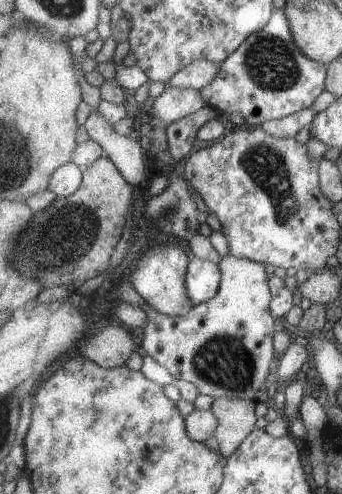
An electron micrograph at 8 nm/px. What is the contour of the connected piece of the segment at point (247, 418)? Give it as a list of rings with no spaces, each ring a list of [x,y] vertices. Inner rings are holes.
[[[217,398],[213,411],[219,416],[220,424],[216,431],[220,450],[230,458],[243,445],[257,425],[256,402],[239,398]]]

